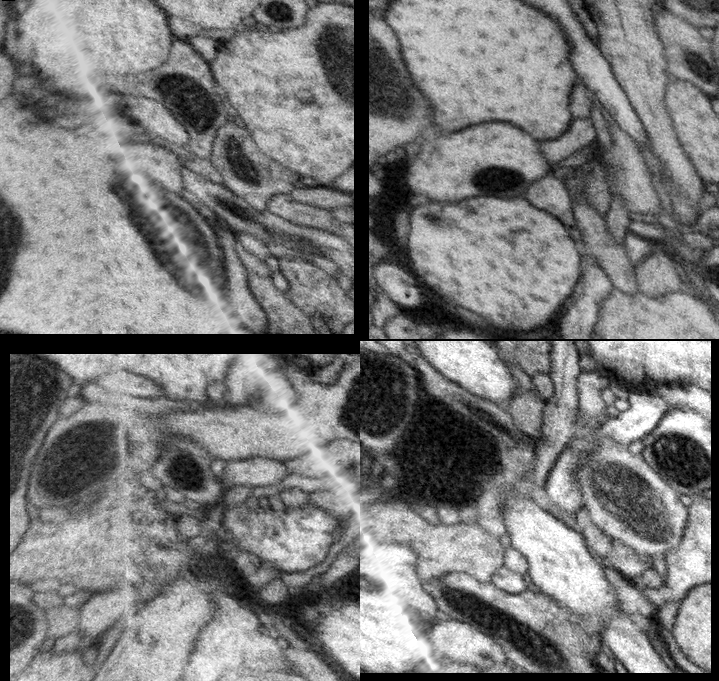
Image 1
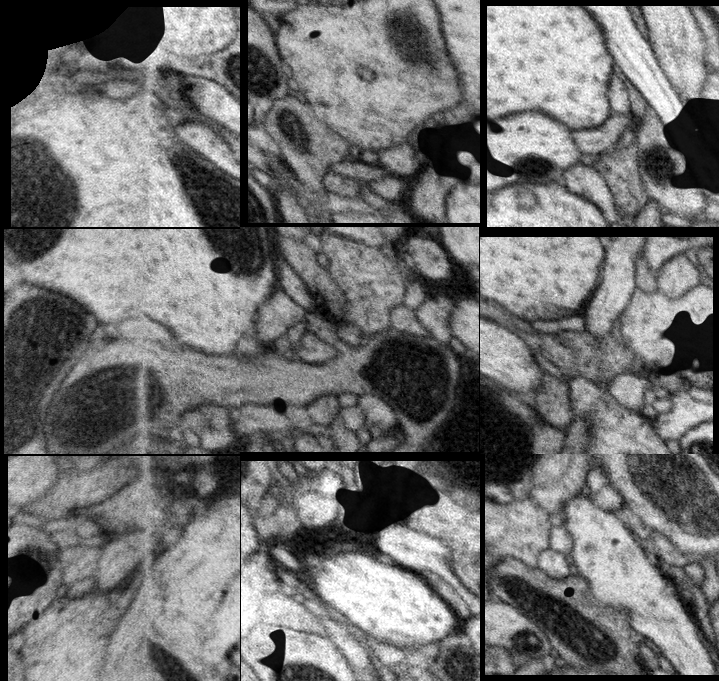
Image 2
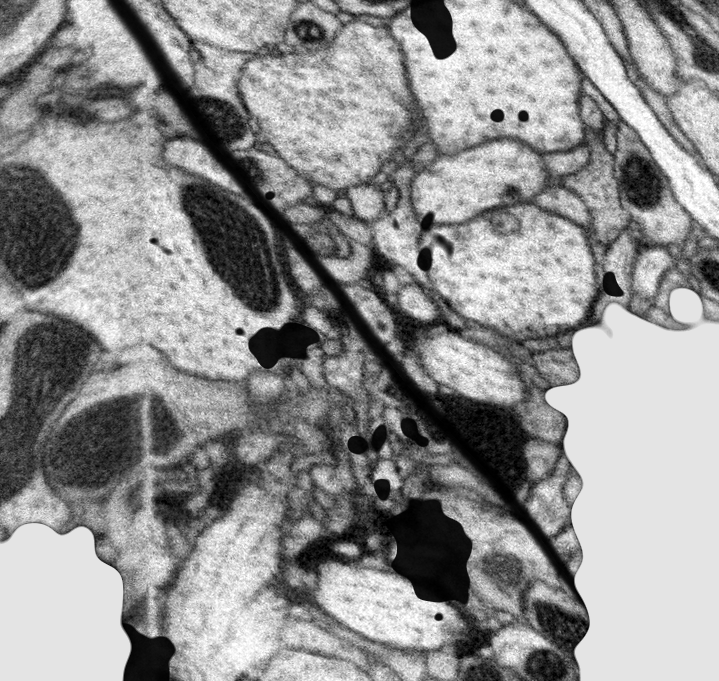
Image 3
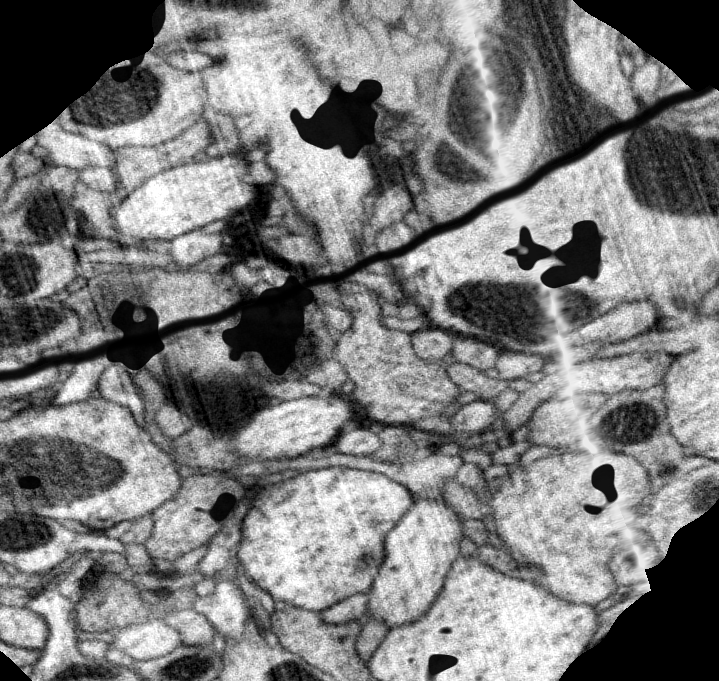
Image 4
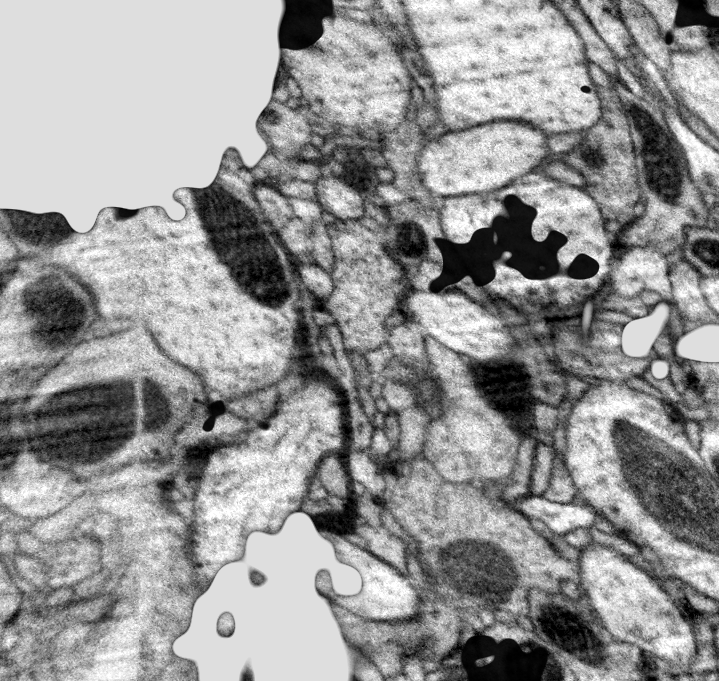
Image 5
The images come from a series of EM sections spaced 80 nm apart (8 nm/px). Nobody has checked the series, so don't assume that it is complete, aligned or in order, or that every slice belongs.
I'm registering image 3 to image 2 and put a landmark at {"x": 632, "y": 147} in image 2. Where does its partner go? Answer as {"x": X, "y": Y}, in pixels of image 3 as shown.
{"x": 610, "y": 164}

